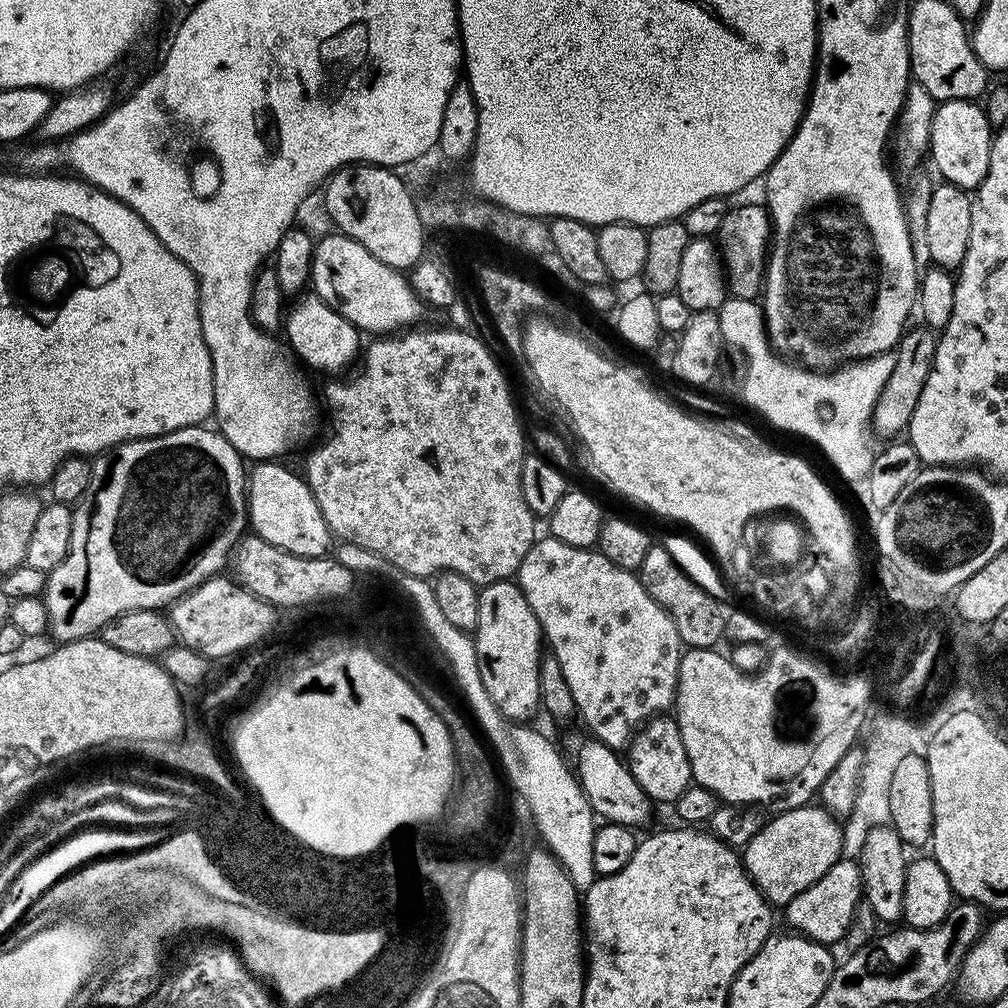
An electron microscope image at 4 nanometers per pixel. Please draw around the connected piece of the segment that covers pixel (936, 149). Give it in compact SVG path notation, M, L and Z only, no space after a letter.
M946 100L937 107L932 119L930 130L930 160L936 163L936 168L941 172L943 179L949 184L958 186L965 190L975 190L986 178L990 166L990 150L992 149L992 138L994 125L988 120L987 111L979 103L970 100Z

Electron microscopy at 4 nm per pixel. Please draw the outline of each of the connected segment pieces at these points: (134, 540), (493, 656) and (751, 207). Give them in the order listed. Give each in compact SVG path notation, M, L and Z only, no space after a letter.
M197 426L194 428L179 428L167 432L164 436L151 436L145 440L127 440L125 444L109 448L107 452L99 453L91 461L89 485L72 508L74 531L70 537L70 550L54 570L47 573L47 584L42 593L44 609L48 612L48 632L56 642L69 640L86 640L95 637L100 629L105 628L114 618L139 608L163 609L176 603L187 592L193 592L204 580L211 580L213 576L223 573L224 563L233 555L238 541L245 535L249 527L248 497L246 495L245 457L241 456L234 446L230 446L228 439L215 427Z
M515 579L499 580L493 584L483 585L479 589L478 598L478 622L474 639L478 650L478 670L482 670L482 683L486 686L486 694L498 706L503 716L513 722L524 722L529 719L541 707L540 702L540 657L542 655L542 633L540 623L530 610L526 598L522 594L519 584Z
M760 203L731 207L716 235L716 246L721 259L727 291L739 300L755 301L764 283L764 265L771 239L771 220Z

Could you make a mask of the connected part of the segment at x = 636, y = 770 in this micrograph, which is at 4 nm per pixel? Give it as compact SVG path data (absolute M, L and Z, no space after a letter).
M671 715L653 716L632 738L626 749L626 763L632 777L642 786L649 800L671 805L693 783L690 770L690 758L686 746L682 743L680 728Z

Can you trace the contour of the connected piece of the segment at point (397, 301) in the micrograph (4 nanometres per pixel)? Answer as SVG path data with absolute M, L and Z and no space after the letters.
M335 234L336 236L324 236L315 241L312 249L312 271L310 284L315 295L325 300L342 318L346 318L361 333L376 332L372 334L396 334L401 330L407 330L421 323L420 315L426 312L425 305L416 297L409 279L403 271L386 266L386 262L378 262L374 254L366 250L353 240L351 236Z

